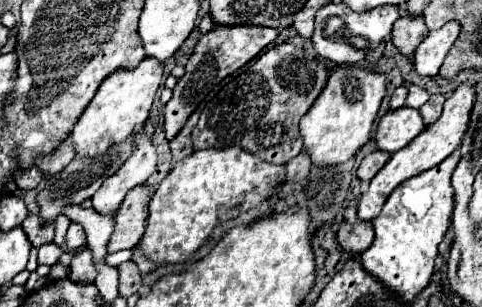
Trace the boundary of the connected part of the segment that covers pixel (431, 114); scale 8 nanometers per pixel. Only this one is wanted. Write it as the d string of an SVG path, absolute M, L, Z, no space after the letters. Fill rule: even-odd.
M435 94L431 96L423 106L421 106L421 116L425 120L425 124L433 124L439 116L441 116L441 108L443 108L443 102L445 102L445 96L443 94Z

